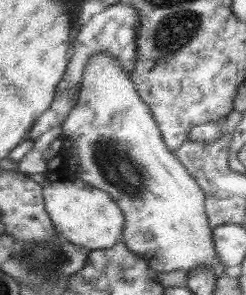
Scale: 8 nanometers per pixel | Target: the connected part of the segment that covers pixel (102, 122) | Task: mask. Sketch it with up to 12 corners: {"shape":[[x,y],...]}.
{"shape":[[115,57],[87,61],[57,156],[151,271],[217,276],[204,192]]}

